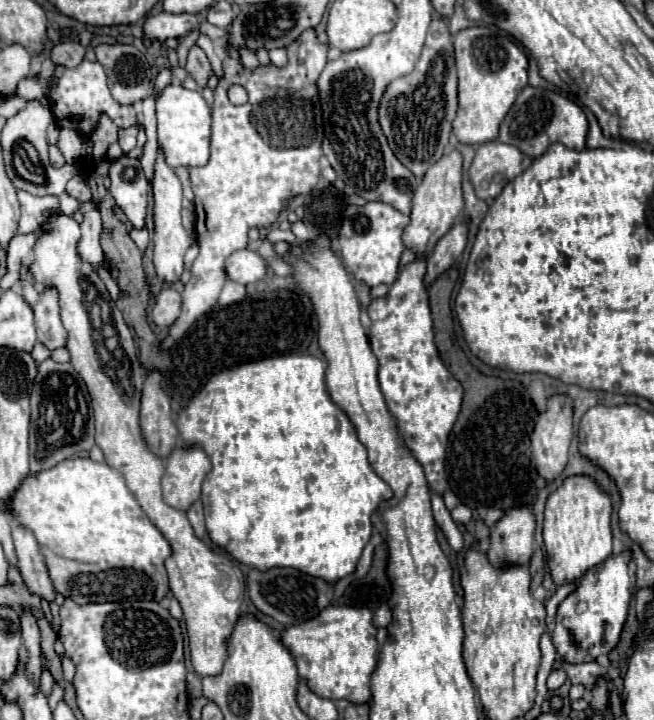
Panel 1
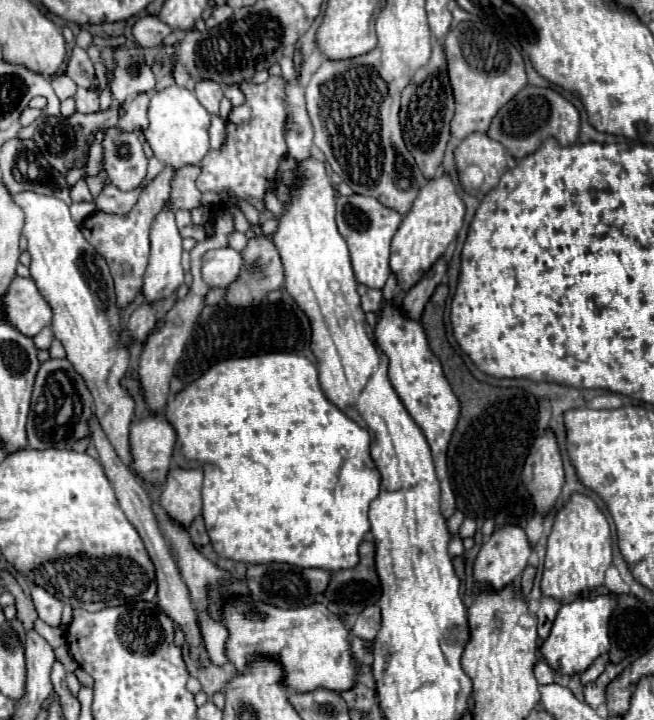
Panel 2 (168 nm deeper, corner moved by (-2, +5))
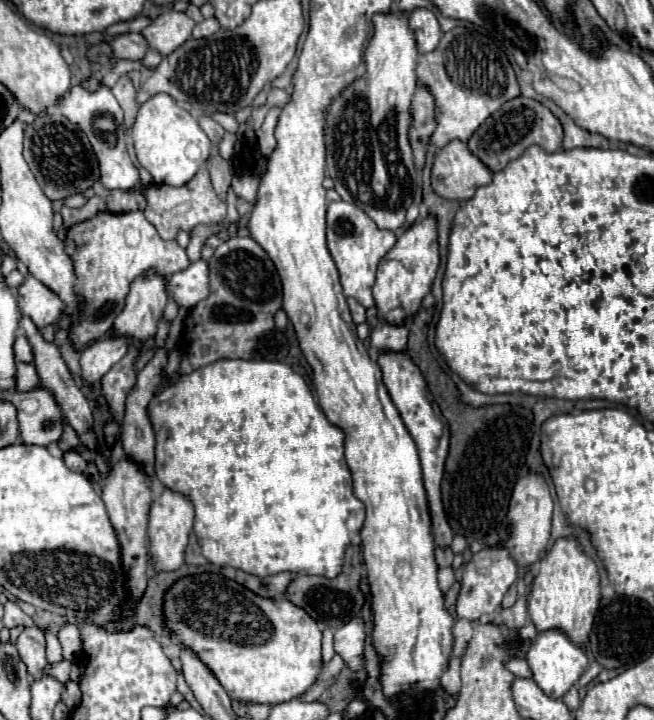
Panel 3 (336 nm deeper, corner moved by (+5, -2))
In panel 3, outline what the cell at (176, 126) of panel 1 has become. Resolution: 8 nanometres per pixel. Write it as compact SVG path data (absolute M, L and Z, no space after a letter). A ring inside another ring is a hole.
M156 94L140 106L132 126L132 140L138 162L150 172L156 184L186 184L210 154L210 138L202 132L198 122L166 94Z

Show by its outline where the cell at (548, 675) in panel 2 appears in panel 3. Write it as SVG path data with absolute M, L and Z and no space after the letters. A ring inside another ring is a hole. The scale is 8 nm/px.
M512 658L506 662L506 668L514 674L514 676L520 676L520 678L530 678L532 672L528 668L528 662L522 660L522 658Z

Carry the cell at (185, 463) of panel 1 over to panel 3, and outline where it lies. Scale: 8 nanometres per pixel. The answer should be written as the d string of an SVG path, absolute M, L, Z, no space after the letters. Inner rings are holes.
M164 490L158 500L150 506L150 518L148 518L148 542L150 542L150 556L152 556L152 568L156 572L170 572L178 570L184 564L184 550L188 544L188 534L192 530L194 520L194 508L192 504L178 492Z

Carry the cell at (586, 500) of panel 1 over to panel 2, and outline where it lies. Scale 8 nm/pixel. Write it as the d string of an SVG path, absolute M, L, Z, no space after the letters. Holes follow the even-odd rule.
M573 493L569 501L555 513L553 529L547 539L547 557L541 579L541 593L569 603L591 589L603 585L607 567L611 565L611 529L607 517L599 511L597 503L583 495Z

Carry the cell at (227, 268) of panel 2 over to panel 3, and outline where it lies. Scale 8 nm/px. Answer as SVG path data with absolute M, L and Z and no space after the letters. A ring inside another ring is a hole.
M198 260L166 280L166 292L180 308L194 308L194 304L198 304L198 300L204 300L206 292L210 292L206 264L206 260Z

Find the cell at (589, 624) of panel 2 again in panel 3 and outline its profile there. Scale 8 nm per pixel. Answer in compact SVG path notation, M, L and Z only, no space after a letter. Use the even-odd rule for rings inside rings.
M560 630L540 632L534 640L534 644L530 646L526 660L528 660L528 666L532 670L532 680L552 700L560 700L574 686L574 682L584 674L584 670L588 668L586 648L572 644Z

